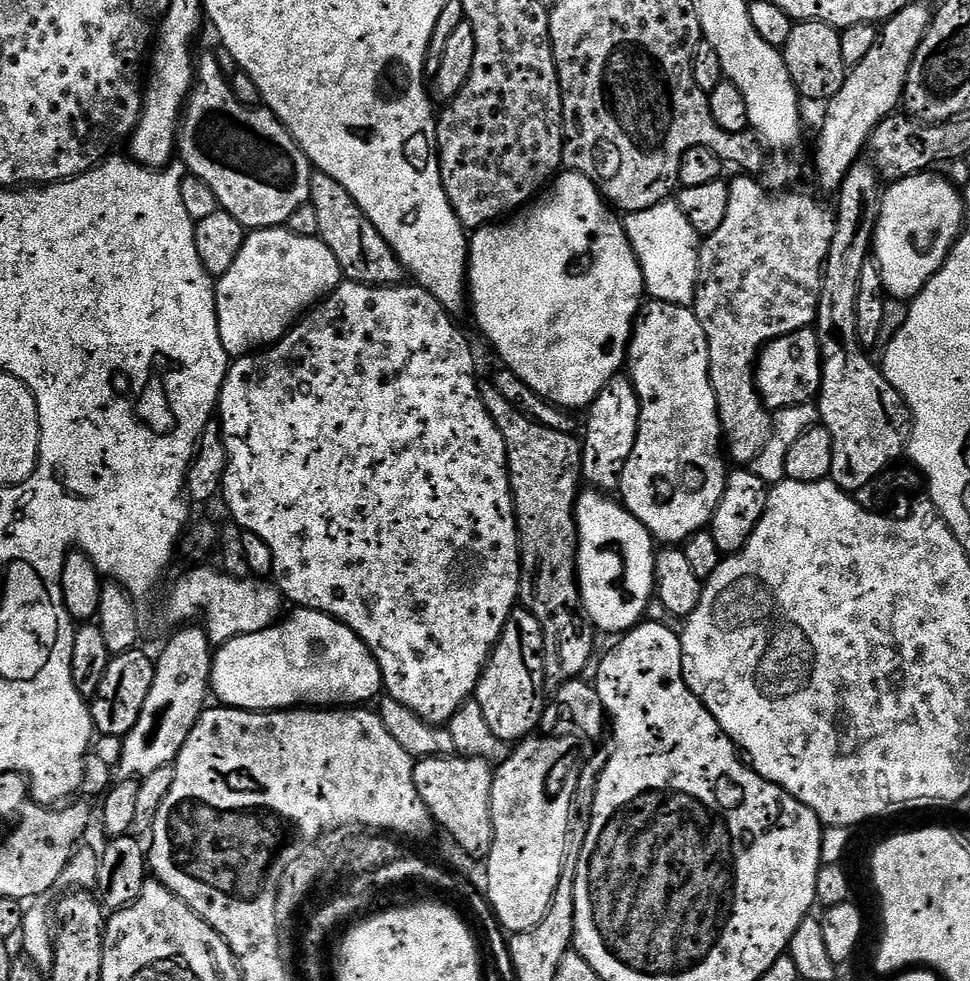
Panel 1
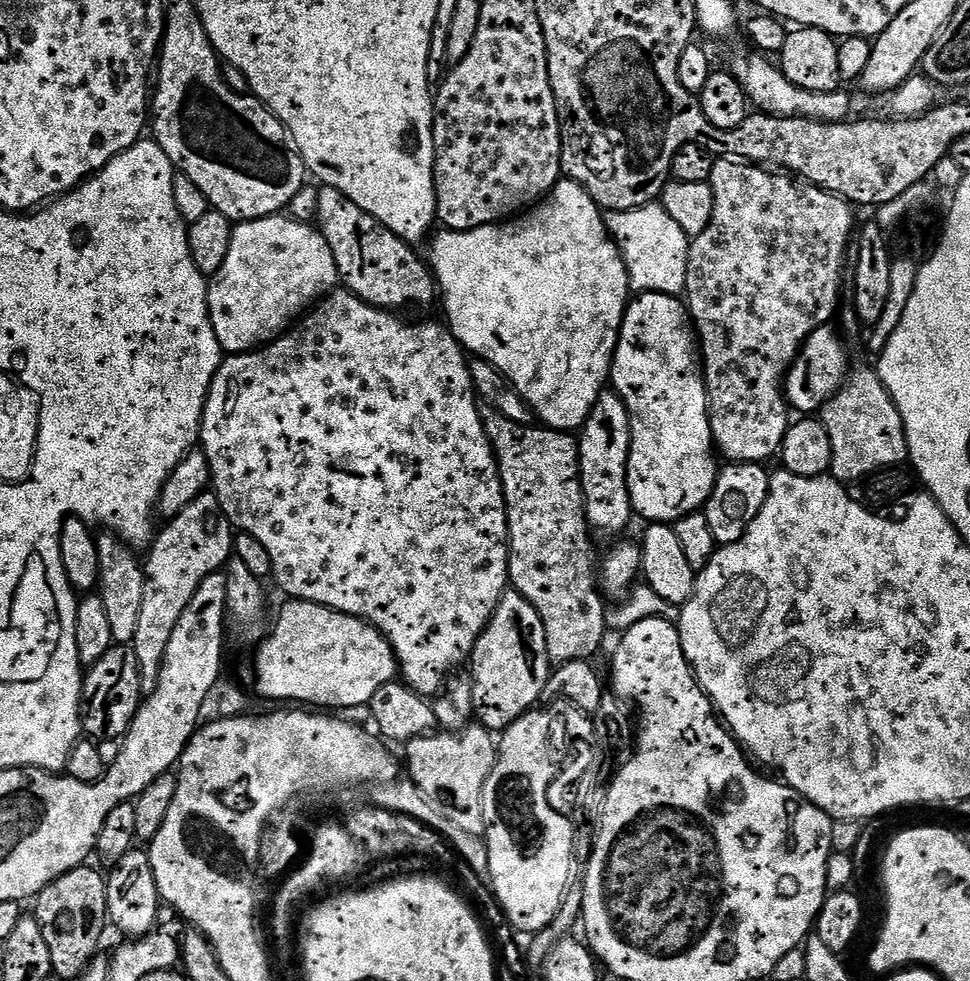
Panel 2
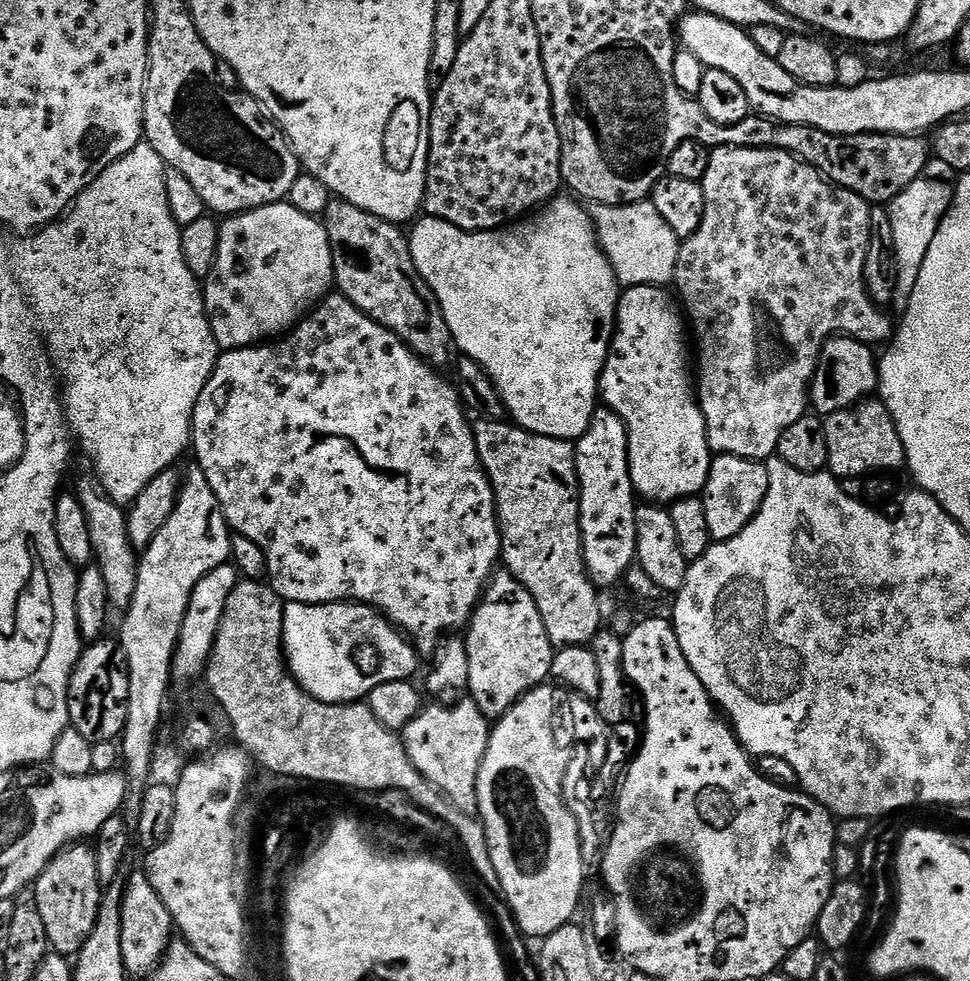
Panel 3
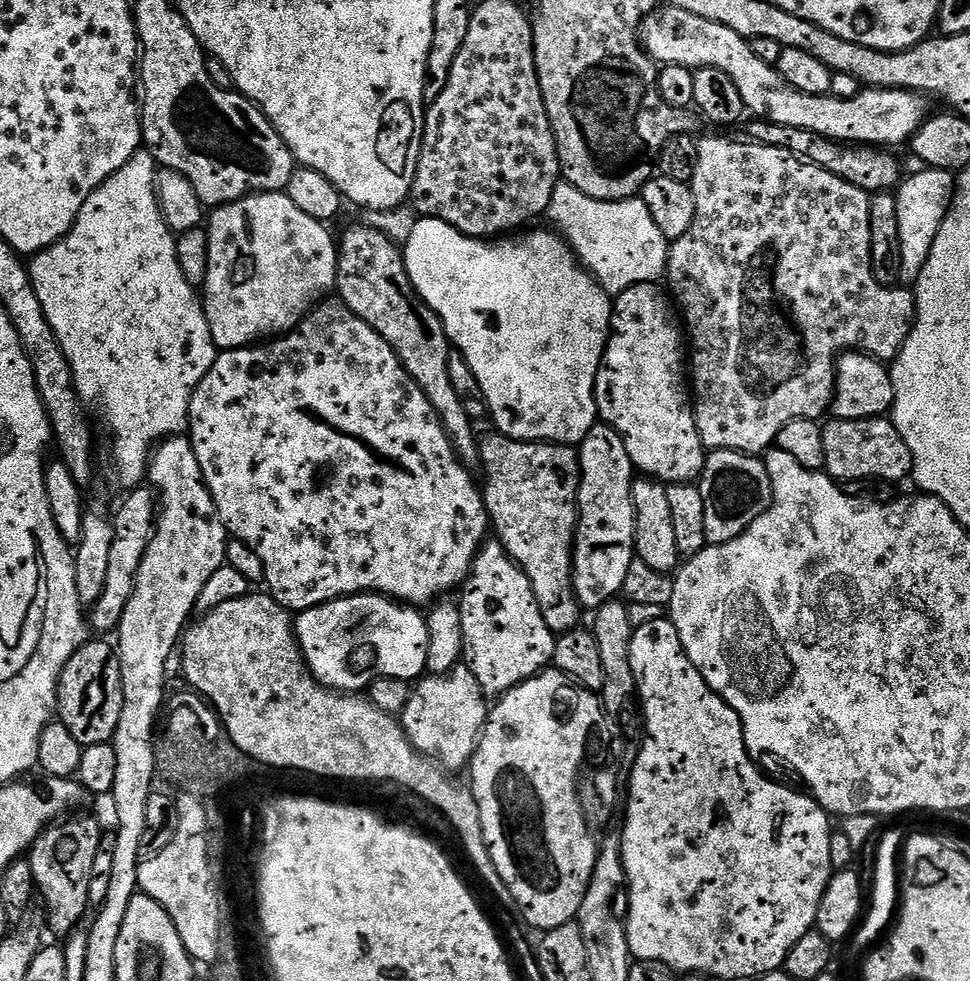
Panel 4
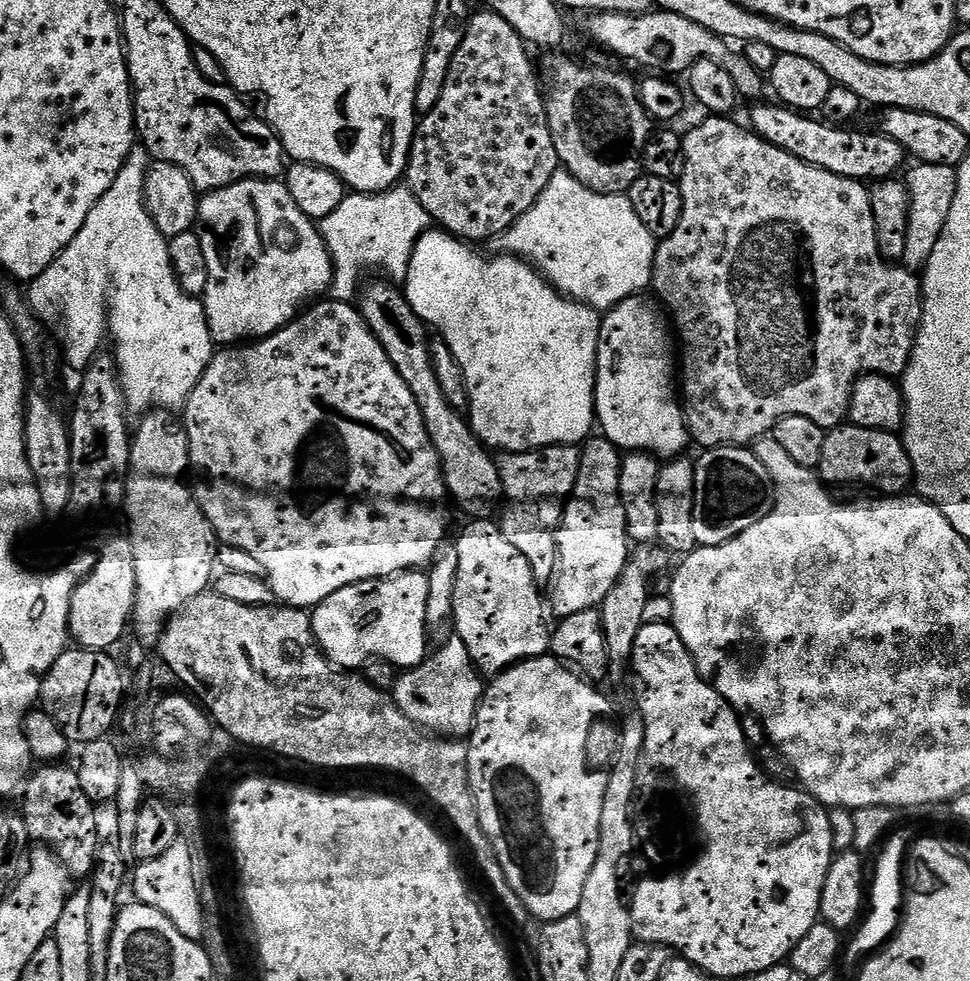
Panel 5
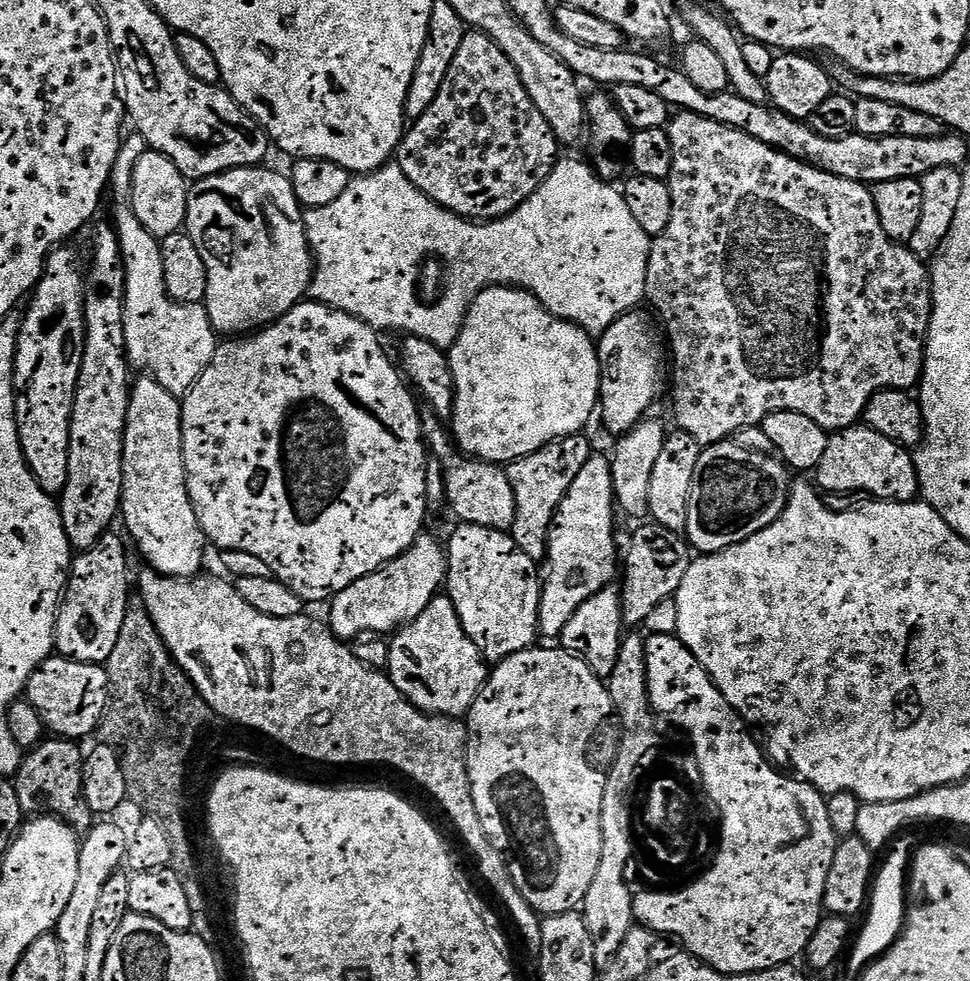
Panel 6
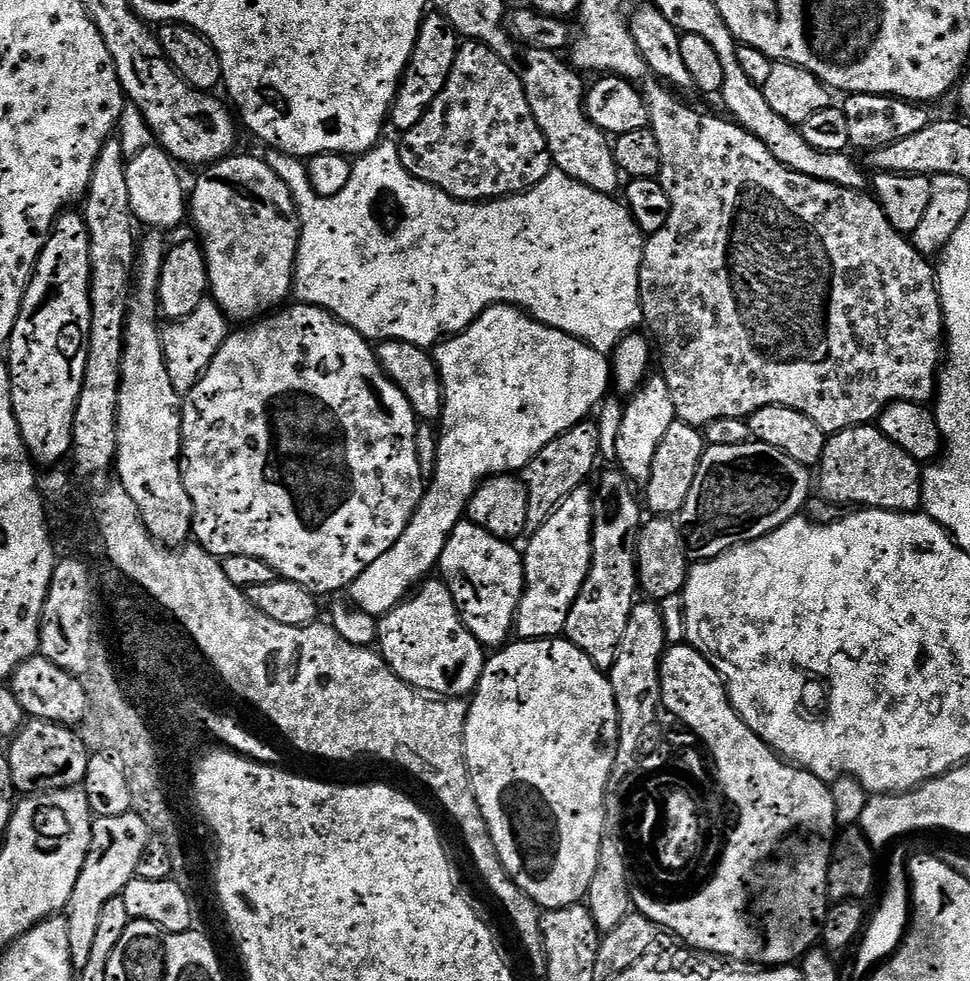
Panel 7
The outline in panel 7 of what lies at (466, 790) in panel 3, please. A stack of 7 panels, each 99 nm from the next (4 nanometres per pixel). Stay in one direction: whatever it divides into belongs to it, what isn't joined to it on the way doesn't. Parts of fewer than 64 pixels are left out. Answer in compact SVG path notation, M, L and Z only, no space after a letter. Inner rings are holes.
M429 578L419 585L394 610L383 613L378 620L380 635L378 637L378 651L384 661L408 685L425 694L436 698L468 698L475 692L478 682L482 678L482 670L486 659L484 645L478 643L474 634L462 622L458 606L439 578Z

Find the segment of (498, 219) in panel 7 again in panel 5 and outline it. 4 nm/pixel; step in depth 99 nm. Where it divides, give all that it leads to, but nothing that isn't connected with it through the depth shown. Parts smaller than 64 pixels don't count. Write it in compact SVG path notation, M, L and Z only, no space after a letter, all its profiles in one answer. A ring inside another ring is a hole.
M557 170L554 178L550 178L538 202L498 237L501 253L527 260L557 292L597 310L610 309L626 298L641 295L651 285L657 243L657 237L642 226L642 218L634 214L627 195L598 194L563 170ZM397 186L395 188L387 188L385 192L370 192L367 194L348 194L345 195L342 206L338 206L338 210L334 210L334 214L330 214L326 219L319 221L318 224L320 234L324 237L328 253L332 255L332 286L330 289L330 296L333 300L341 302L352 302L357 299L358 293L361 291L362 283L360 279L363 278L367 272L389 272L391 279L396 282L403 281L408 275L408 269L412 267L412 255L414 254L414 246L420 243L420 237L429 231L430 221L426 210L422 210L422 202L418 202L418 198L414 198L414 194L407 186Z

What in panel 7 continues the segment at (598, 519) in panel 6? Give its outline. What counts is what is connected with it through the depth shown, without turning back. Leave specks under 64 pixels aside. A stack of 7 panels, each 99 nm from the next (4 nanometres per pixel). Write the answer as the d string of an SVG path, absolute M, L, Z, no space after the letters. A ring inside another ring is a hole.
M581 486L569 494L560 505L546 518L540 528L527 537L528 549L523 549L524 593L516 611L514 632L521 640L551 640L559 637L566 626L566 618L586 582L592 568L592 501L594 492L591 487Z

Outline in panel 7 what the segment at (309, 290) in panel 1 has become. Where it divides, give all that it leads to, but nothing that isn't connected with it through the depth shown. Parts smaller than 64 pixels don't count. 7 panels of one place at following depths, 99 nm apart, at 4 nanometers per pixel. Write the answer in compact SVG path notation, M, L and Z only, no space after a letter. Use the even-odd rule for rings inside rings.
M233 154L225 156L223 160L218 160L214 164L207 165L201 172L204 173L197 178L196 185L193 188L191 185L190 188L190 220L196 223L197 234L195 233L195 235L204 249L204 257L208 263L208 286L211 299L232 322L236 322L236 320L252 322L257 318L267 317L269 314L275 313L285 303L283 300L287 296L291 297L293 295L292 277L296 271L296 251L300 241L300 215L296 212L296 203L292 197L292 192L286 186L286 182L282 182L282 178L278 178L278 174L268 164L267 159L261 157L259 160L256 156Z

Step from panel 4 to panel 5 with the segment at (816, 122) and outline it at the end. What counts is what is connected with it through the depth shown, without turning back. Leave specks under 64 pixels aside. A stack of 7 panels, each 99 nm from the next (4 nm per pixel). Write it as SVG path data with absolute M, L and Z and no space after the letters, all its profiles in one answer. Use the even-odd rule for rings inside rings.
M649 10L641 12L639 16L627 16L621 12L598 12L587 17L588 32L604 47L612 52L617 52L624 60L633 60L636 64L648 68L644 70L655 70L660 74L676 74L672 72L687 73L699 60L713 60L718 62L734 78L734 86L739 90L741 97L760 96L766 92L766 80L761 72L754 70L750 62L739 51L732 52L733 45L725 40L723 36L716 36L710 30L698 26L698 22L690 22L690 18L682 18L682 14L674 14L663 10Z

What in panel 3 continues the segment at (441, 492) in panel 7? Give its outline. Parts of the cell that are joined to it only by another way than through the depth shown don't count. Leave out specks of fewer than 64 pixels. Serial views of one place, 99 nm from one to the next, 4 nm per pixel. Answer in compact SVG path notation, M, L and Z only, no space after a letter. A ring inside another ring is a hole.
M553 198L539 210L525 215L523 218L495 232L467 232L454 228L450 222L435 218L424 218L420 228L410 232L412 257L414 266L420 268L422 278L434 290L438 302L442 306L442 314L446 318L446 326L452 331L455 347L463 355L482 366L482 370L492 380L492 385L504 403L504 411L510 417L511 423L517 428L525 428L539 436L549 436L559 440L579 440L590 426L592 416L598 407L600 391L600 372L608 357L608 348L612 344L612 333L616 331L616 311L620 305L622 285L617 280L606 254L600 248L600 240L596 237L596 227L592 225L591 215L579 208L581 205L575 199L560 200ZM341 602L338 604L293 604L290 610L284 614L284 658L290 662L290 671L293 676L300 681L301 688L305 688L307 692L315 700L326 700L329 702L360 702L365 699L366 693L374 690L374 686L378 686L382 682L398 682L405 678L411 677L413 674L412 667L418 661L417 653L414 651L413 645L409 643L403 632L395 627L386 618L382 618L380 613L369 608L367 604L358 604L355 602Z

